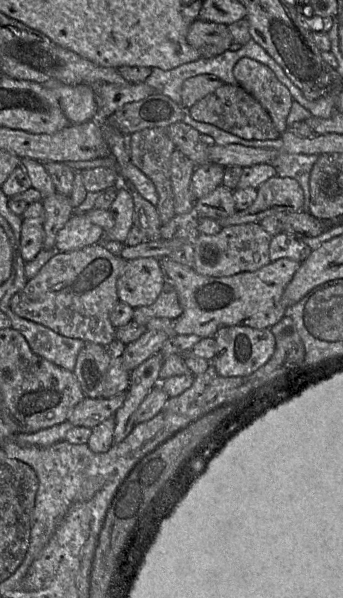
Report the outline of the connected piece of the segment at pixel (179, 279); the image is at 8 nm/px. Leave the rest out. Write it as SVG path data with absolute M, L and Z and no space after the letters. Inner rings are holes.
M280 258L254 272L242 272L232 276L213 277L198 274L192 267L172 260L159 259L166 280L177 291L182 314L174 322L177 335L195 334L201 338L214 337L221 327L245 325L255 329L271 328L286 314L282 303L285 287L293 278L301 263Z

